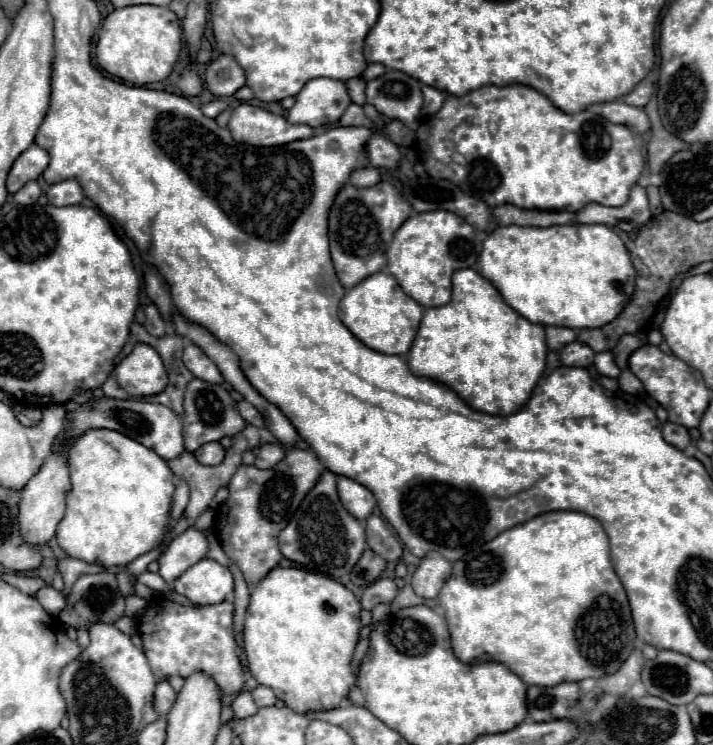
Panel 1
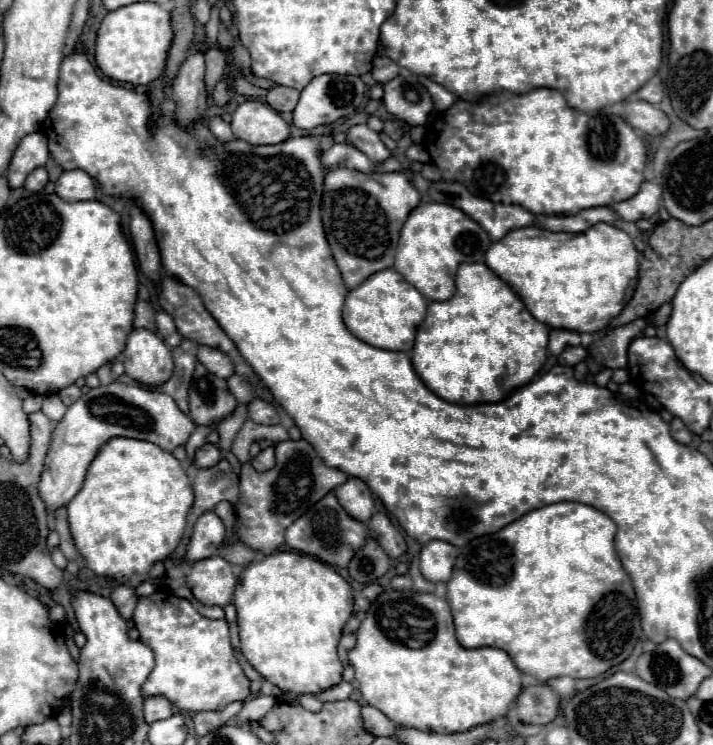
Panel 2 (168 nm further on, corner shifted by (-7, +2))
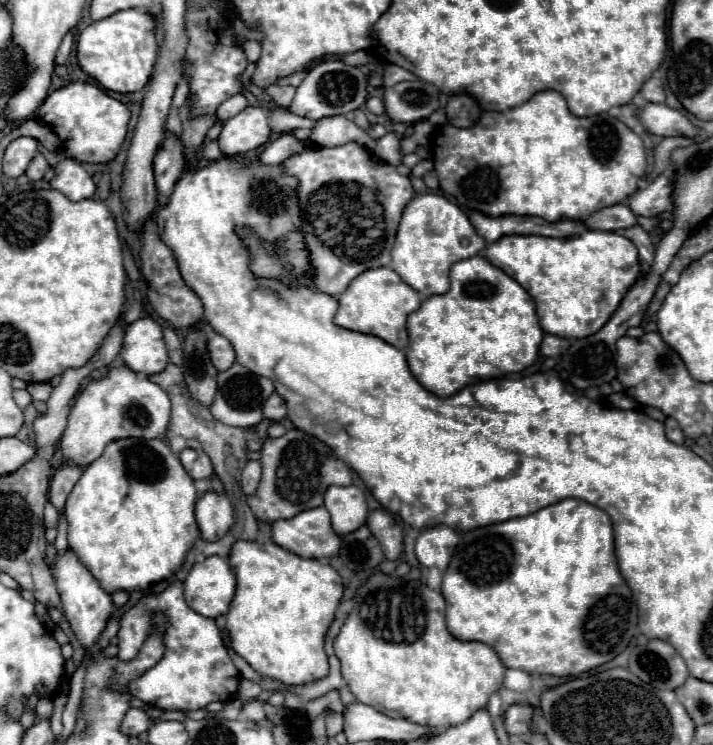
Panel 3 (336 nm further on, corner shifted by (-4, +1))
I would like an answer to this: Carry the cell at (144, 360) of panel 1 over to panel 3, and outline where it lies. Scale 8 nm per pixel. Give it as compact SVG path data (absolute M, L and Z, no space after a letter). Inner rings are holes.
M138 318L136 322L128 324L120 358L134 372L140 372L146 376L162 372L168 364L162 326L152 318Z

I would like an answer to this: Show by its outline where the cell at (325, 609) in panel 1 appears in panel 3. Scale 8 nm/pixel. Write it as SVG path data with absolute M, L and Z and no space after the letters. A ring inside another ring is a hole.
M236 540L232 544L228 562L236 574L236 594L230 604L230 612L226 614L226 628L230 632L234 652L262 676L274 678L286 686L304 686L324 678L328 674L324 636L330 622L334 620L344 592L340 574L328 562L300 558L274 542Z

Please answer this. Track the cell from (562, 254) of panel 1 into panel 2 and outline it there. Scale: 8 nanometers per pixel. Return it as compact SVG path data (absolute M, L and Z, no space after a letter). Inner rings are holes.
M597 223L583 233L553 233L541 227L513 229L487 249L485 263L515 291L537 321L553 329L595 333L623 311L627 291L639 277L637 257L625 231Z

